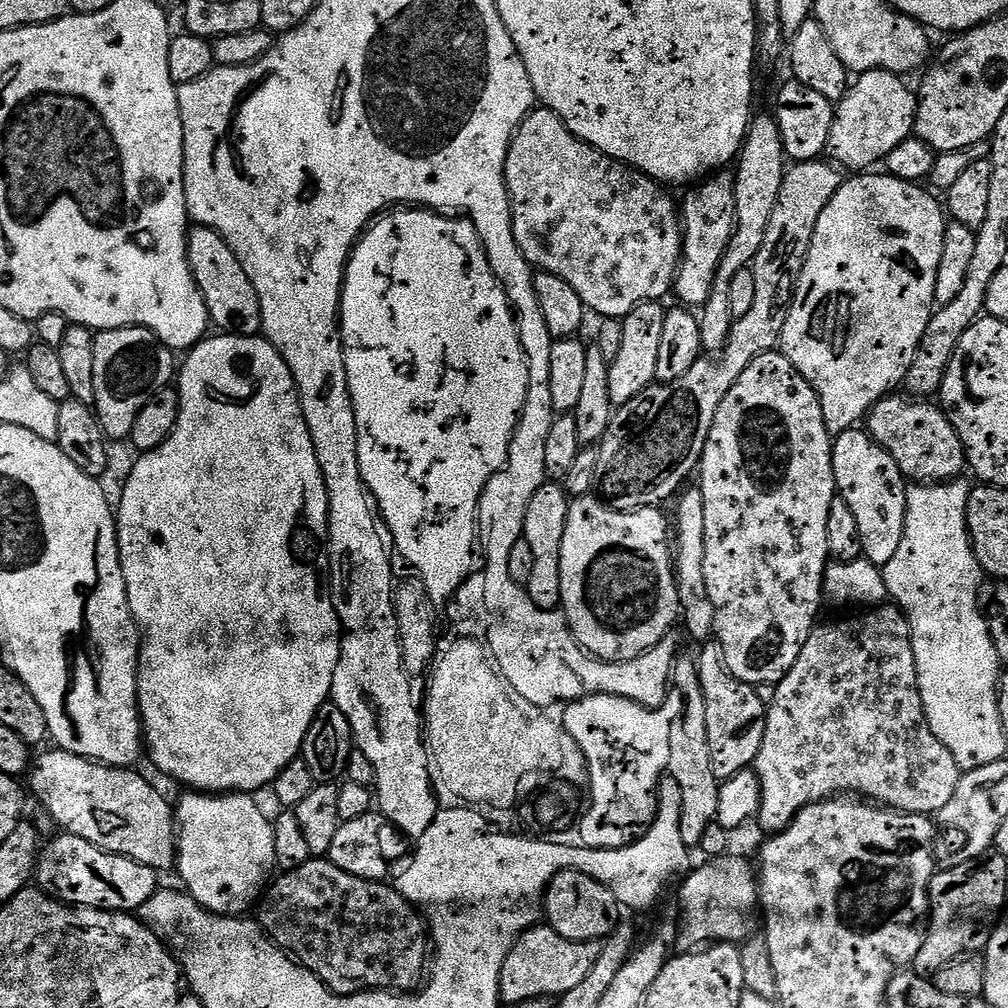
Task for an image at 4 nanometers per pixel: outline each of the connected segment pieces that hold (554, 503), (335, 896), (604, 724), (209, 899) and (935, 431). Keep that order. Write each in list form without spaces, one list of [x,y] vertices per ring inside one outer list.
[[[545,482],[530,498],[530,506],[526,506],[523,539],[530,546],[534,557],[534,566],[526,585],[526,594],[534,606],[551,612],[560,608],[560,591],[562,590],[562,534],[566,534],[566,518],[570,497],[563,487],[556,482]]]
[[[313,858],[294,870],[277,875],[267,885],[260,902],[258,923],[263,928],[265,936],[273,944],[279,946],[281,950],[287,952],[289,956],[299,960],[305,968],[309,968],[334,994],[352,996],[356,992],[369,990],[416,990],[421,987],[422,981],[425,979],[426,965],[430,960],[430,936],[426,931],[425,921],[414,905],[401,892],[396,891],[391,883],[379,880],[363,880],[354,874],[346,874],[346,870],[338,870],[338,866],[334,866],[332,861],[327,858]]]
[[[580,698],[563,705],[566,710],[565,721],[568,723],[567,734],[570,734],[572,740],[576,740],[578,748],[582,752],[582,758],[576,761],[579,766],[579,776],[571,781],[570,786],[577,794],[584,792],[580,800],[572,800],[572,806],[576,810],[584,812],[584,826],[582,834],[584,840],[590,844],[601,844],[603,848],[620,848],[620,840],[628,843],[628,836],[637,836],[637,832],[632,828],[632,820],[640,820],[640,824],[651,824],[656,811],[656,789],[660,783],[661,776],[668,770],[668,759],[670,758],[670,722],[668,721],[668,712],[658,710],[656,712],[644,712],[644,708],[636,708],[636,704],[627,704],[625,700],[588,700]]]
[[[195,790],[183,794],[185,796],[174,804],[174,824],[178,829],[178,869],[180,880],[185,884],[181,885],[208,912],[217,912],[220,916],[247,913],[252,896],[259,897],[265,891],[276,868],[274,830],[270,816],[248,794],[205,794]]]
[[[889,394],[872,407],[866,417],[866,431],[898,462],[900,473],[912,482],[940,482],[966,468],[964,447],[948,421],[943,407],[907,394]]]

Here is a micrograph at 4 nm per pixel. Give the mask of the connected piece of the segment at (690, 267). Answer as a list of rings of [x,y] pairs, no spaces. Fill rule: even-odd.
[[[717,171],[715,174],[709,175],[703,182],[689,187],[687,189],[689,192],[684,196],[684,204],[682,200],[679,205],[684,250],[680,253],[680,267],[676,269],[674,296],[680,299],[677,301],[681,305],[687,306],[689,309],[703,308],[706,298],[710,296],[718,266],[726,254],[726,246],[736,229],[735,185],[736,178],[731,171]]]

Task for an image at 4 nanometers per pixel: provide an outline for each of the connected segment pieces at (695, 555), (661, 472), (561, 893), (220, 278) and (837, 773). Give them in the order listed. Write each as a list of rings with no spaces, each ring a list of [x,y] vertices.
[[[688,486],[679,493],[678,499],[675,501],[676,504],[676,524],[674,520],[674,571],[676,574],[676,599],[678,601],[678,612],[682,617],[682,624],[684,620],[684,628],[693,636],[694,639],[700,640],[699,642],[704,642],[713,635],[716,626],[716,612],[712,609],[712,604],[708,601],[708,595],[706,594],[706,580],[702,574],[702,562],[706,558],[706,546],[704,545],[704,535],[706,534],[706,514],[704,513],[704,503],[702,502],[702,490],[698,486]]]
[[[824,158],[793,163],[782,178],[782,190],[778,190],[778,202],[774,206],[774,214],[770,214],[766,238],[762,238],[762,250],[758,250],[750,265],[754,274],[754,302],[747,314],[742,314],[740,320],[732,321],[730,338],[723,348],[711,358],[696,360],[694,366],[690,366],[690,370],[686,370],[686,374],[682,374],[674,382],[652,384],[642,390],[642,394],[630,398],[630,402],[619,405],[613,411],[610,426],[596,448],[598,466],[594,485],[595,491],[611,507],[619,508],[621,512],[630,512],[638,508],[663,505],[663,500],[671,501],[685,487],[684,479],[691,472],[693,475],[697,471],[706,438],[710,434],[710,426],[714,422],[714,414],[718,406],[722,406],[722,398],[731,390],[734,382],[738,382],[742,370],[746,370],[746,366],[750,366],[754,358],[773,351],[779,345],[782,326],[786,326],[792,305],[792,295],[796,292],[796,283],[806,262],[810,242],[814,238],[814,226],[818,226],[822,210],[826,210],[830,198],[838,194],[845,179],[845,173],[835,163]]]
[[[575,870],[557,872],[542,901],[542,908],[548,911],[547,923],[562,938],[571,940],[599,940],[612,933],[618,923],[618,905],[614,894],[594,878]]]
[[[196,226],[188,233],[188,265],[200,287],[202,298],[208,307],[208,319],[213,325],[216,324],[221,333],[235,334],[238,336],[254,336],[262,328],[262,306],[258,302],[258,290],[254,290],[254,282],[246,278],[246,270],[242,270],[242,262],[234,258],[234,250],[226,246],[226,242],[213,228]]]
[[[884,602],[857,612],[860,613],[849,620],[832,620],[829,624],[817,623],[800,645],[800,653],[794,666],[790,666],[788,673],[774,686],[773,692],[776,693],[773,694],[772,700],[770,696],[770,703],[766,708],[766,730],[762,738],[762,750],[758,750],[758,758],[754,765],[760,783],[758,824],[765,828],[765,833],[780,832],[806,805],[837,794],[863,796],[885,808],[896,808],[899,812],[917,812],[920,816],[940,813],[942,806],[946,806],[946,802],[954,798],[954,790],[962,773],[954,762],[954,754],[950,754],[950,750],[946,750],[946,746],[942,746],[942,742],[934,738],[934,730],[930,730],[930,722],[926,722],[926,710],[922,706],[922,694],[918,690],[912,631],[908,620],[892,602]]]

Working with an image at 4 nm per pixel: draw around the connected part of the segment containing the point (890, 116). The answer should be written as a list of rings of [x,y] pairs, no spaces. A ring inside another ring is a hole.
[[[876,68],[861,73],[833,111],[827,155],[841,167],[862,172],[876,162],[881,163],[900,143],[915,131],[917,95],[895,72]]]

